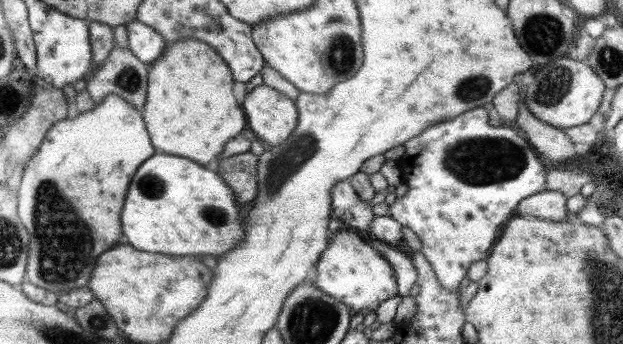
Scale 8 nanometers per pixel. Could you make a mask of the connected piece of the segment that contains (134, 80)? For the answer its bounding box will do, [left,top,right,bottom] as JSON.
[86,45,148,110]

